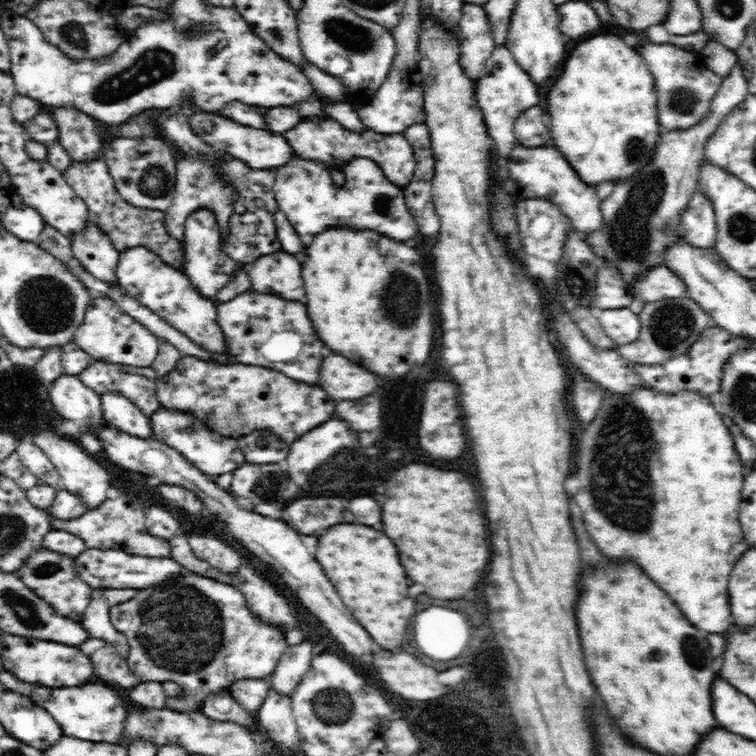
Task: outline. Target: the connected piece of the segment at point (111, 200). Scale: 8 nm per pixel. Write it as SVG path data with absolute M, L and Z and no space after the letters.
M102 158L90 162L76 162L72 159L67 169L64 169L62 173L68 186L71 186L77 196L87 204L89 223L98 225L106 232L116 250L123 251L132 247L144 247L155 252L156 256L160 256L160 260L166 264L173 265L177 269L182 266L185 257L182 241L178 241L176 237L172 237L167 232L164 211L136 208L135 205L128 204L115 188L111 173L108 172L107 164Z

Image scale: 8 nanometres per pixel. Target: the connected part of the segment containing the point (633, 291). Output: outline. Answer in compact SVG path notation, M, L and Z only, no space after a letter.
M654 266L646 270L645 274L632 286L627 284L630 289L630 297L640 297L644 304L656 303L657 300L666 298L680 298L687 296L687 288L682 278L667 266Z

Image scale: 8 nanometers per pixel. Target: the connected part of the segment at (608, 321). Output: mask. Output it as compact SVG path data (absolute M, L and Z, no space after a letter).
M629 307L597 311L597 317L614 344L631 343L639 337L639 316Z

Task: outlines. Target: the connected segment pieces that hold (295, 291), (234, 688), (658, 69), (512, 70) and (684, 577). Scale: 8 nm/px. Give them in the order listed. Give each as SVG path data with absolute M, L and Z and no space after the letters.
M273 252L257 258L247 271L254 291L282 299L306 302L302 288L302 264L288 252Z
M262 678L256 680L238 680L230 686L230 694L234 700L248 713L256 718L257 709L264 702L271 689L271 683Z
M672 43L646 44L642 58L655 80L659 124L663 130L686 131L706 116L723 79L706 67L700 55Z
M500 46L493 50L492 55L486 62L486 74L479 79L476 87L475 101L483 113L484 125L487 126L487 132L494 140L494 151L502 156L505 162L510 158L508 154L516 146L517 137L514 133L516 118L528 108L537 106L541 100L540 89L536 83L529 78L528 72L520 67L510 49L506 46Z
M640 386L632 390L630 394L622 396L612 396L614 392L606 390L601 398L601 405L596 416L586 424L586 428L580 432L578 440L578 464L576 464L576 478L582 482L576 500L582 508L584 514L592 516L592 522L588 518L588 532L592 536L592 542L596 548L600 548L606 556L636 556L638 564L646 570L646 574L664 590L668 596L678 604L678 608L684 612L686 618L694 626L706 632L720 633L724 632L732 625L730 618L730 608L728 606L728 576L732 572L732 566L740 556L746 552L746 542L740 536L740 526L738 526L738 506L740 506L740 496L742 496L742 484L744 484L744 470L740 468L740 457L738 456L734 437L730 433L728 422L718 413L712 401L705 398L699 392L690 390L680 390L676 394L665 394L664 391L653 390L652 387Z

